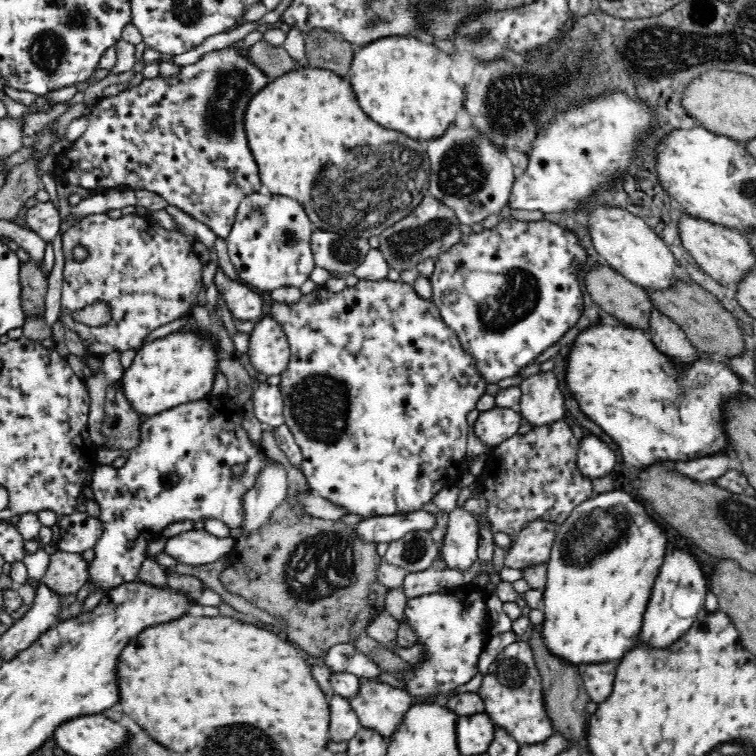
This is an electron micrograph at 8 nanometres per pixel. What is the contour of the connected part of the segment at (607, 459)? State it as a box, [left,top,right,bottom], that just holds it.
[577,434,616,480]

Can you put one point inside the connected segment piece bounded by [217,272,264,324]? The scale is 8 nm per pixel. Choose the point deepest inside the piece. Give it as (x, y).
(245, 305)

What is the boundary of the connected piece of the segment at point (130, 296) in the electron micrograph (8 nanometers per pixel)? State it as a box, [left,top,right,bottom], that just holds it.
[59,213,203,357]

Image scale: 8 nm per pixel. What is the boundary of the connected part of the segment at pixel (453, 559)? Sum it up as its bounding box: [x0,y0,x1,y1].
[443,507,478,571]

